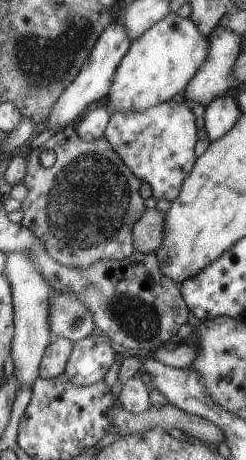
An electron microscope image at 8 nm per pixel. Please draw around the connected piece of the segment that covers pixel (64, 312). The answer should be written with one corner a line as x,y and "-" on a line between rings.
53,289
50,323
56,338
65,337
74,342
98,332
94,314
73,291

